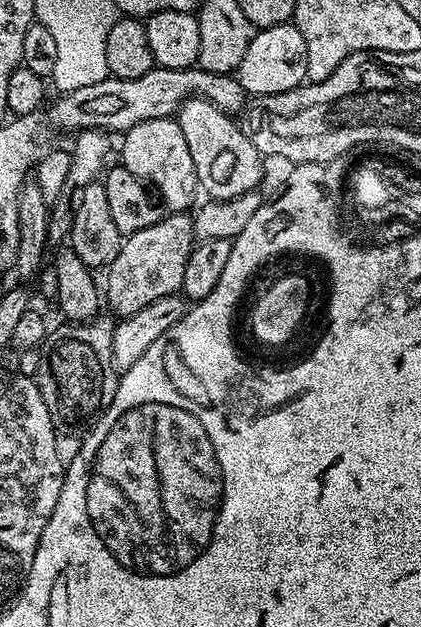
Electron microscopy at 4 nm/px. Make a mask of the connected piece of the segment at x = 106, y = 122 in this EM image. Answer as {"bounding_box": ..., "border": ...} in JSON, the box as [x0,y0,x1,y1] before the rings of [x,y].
{"bounding_box":[50,65,248,133],"border":[[[156,65],[148,73],[144,73],[144,77],[136,77],[135,79],[108,77],[96,85],[87,85],[84,89],[65,92],[61,97],[58,97],[62,99],[55,101],[54,108],[50,111],[50,119],[56,126],[63,127],[66,131],[72,131],[71,133],[79,133],[81,131],[100,131],[105,133],[118,131],[117,133],[124,133],[128,129],[140,125],[140,121],[169,119],[177,116],[178,108],[181,107],[182,102],[191,97],[207,99],[212,105],[216,105],[221,111],[227,113],[241,112],[248,99],[246,91],[234,75],[208,73],[197,65],[189,67],[187,71],[184,69],[164,69]]]}

